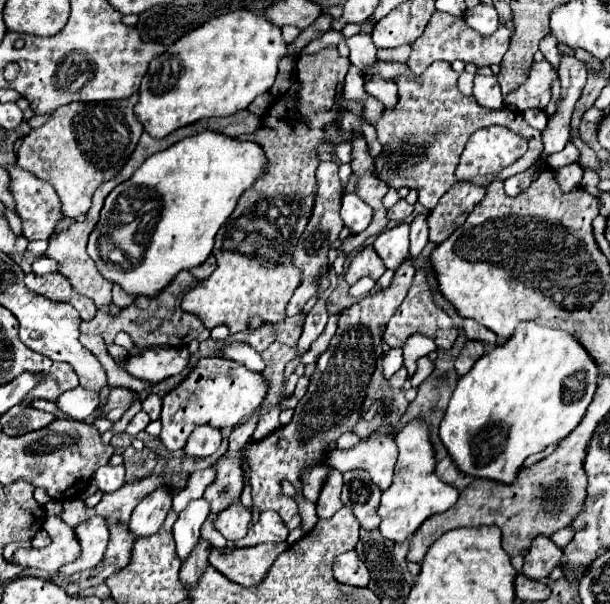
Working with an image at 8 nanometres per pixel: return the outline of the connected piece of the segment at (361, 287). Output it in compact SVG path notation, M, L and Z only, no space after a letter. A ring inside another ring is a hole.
M360 280L360 282L356 282L356 284L350 288L350 296L362 298L362 296L366 296L374 286L376 286L374 280Z

